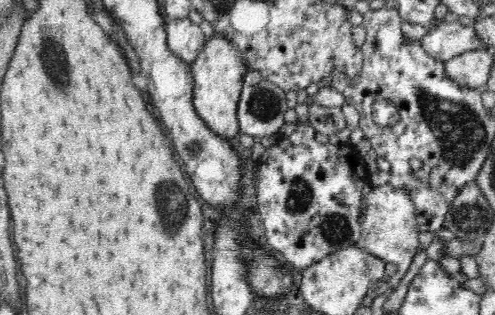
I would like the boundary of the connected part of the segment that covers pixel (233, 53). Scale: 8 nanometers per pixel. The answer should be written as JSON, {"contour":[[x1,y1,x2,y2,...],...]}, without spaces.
{"contour":[[213,35,206,41,203,51,191,63,194,76,193,106,204,123,225,140,235,138,240,132,237,109,238,100,244,86,244,74,248,68,241,59,240,51,230,41]]}

